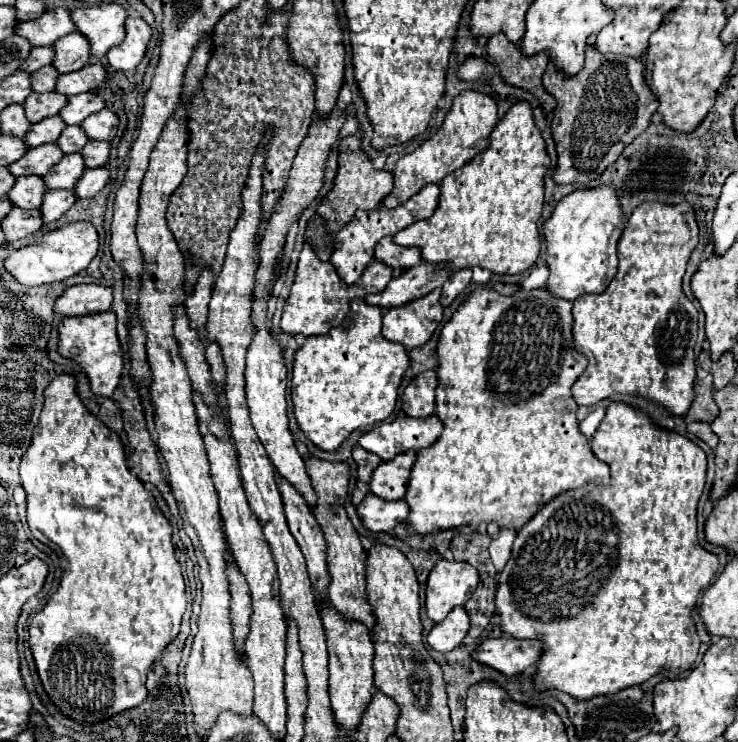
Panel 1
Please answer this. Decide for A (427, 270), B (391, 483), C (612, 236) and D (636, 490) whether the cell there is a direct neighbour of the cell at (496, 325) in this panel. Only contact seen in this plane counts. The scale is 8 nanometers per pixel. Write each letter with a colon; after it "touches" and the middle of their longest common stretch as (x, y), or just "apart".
A: apart
B: touches (409, 476)
C: touches (556, 296)
D: touches (581, 486)

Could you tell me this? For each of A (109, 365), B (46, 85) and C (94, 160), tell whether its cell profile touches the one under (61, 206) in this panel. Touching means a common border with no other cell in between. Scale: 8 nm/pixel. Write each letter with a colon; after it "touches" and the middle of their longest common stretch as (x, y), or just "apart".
A: apart
B: apart
C: apart

